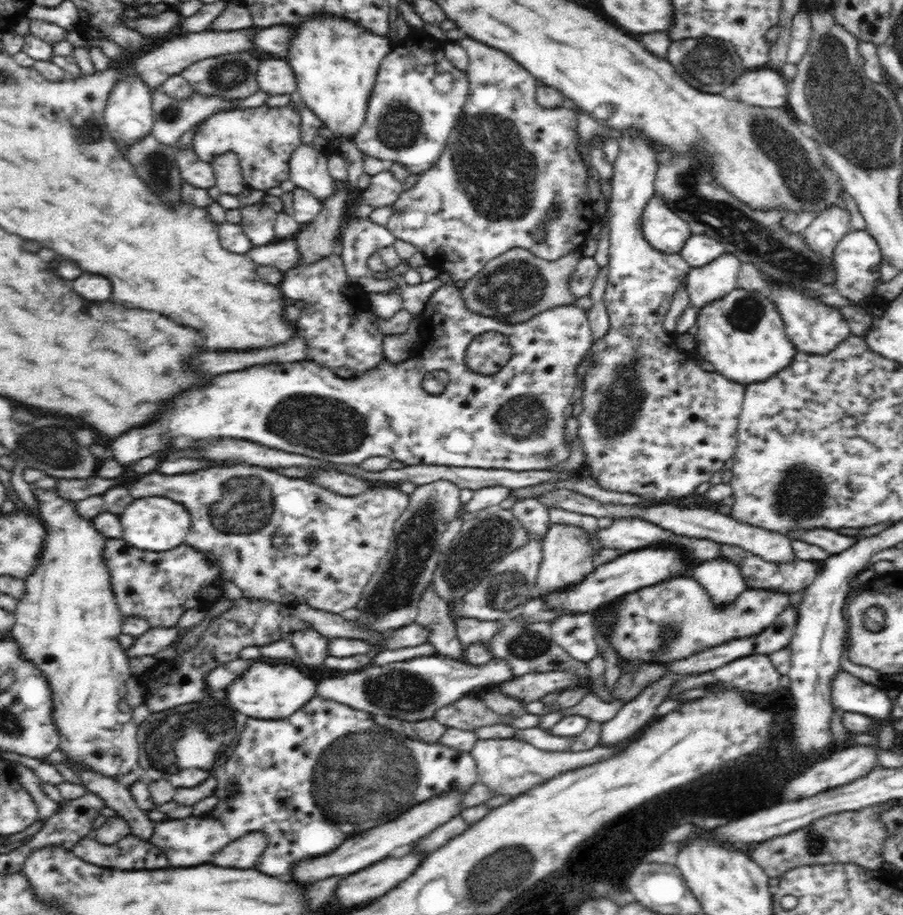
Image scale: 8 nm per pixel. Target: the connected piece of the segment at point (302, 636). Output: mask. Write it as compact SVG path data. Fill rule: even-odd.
M313 628L305 632L291 632L287 638L294 645L302 664L312 670L323 666L324 659L329 655L327 646L332 639L324 637Z

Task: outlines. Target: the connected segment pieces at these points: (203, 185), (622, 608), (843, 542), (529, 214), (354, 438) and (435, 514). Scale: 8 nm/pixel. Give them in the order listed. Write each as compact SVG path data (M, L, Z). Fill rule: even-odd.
M190 145L183 150L176 148L175 160L183 181L193 184L196 188L207 190L215 185L213 166L199 160Z
M676 577L620 597L614 605L614 624L608 641L622 661L638 658L665 665L736 638L762 634L788 607L788 600L790 593L784 591L747 588L732 604L721 608L710 600L709 593L696 579ZM668 630L678 630L677 638L666 639L664 634Z
M814 528L814 530L790 530L788 539L800 540L823 548L830 556L849 549L856 542L855 538L843 536L835 530Z
M462 35L458 44L466 50L469 57L466 71L468 81L470 82L470 96L465 102L462 114L457 118L457 123L450 133L447 148L443 151L440 159L434 164L434 167L425 170L421 174L416 184L410 189L402 191L398 200L393 202L393 213L390 215L387 223L388 230L390 230L396 239L404 240L414 245L418 252L426 255L426 264L436 268L440 275L450 277L450 280L454 282L460 282L461 280L469 281L489 260L492 260L495 256L500 256L511 248L525 248L546 261L556 260L558 257L564 256L574 249L582 250L589 236L589 228L596 222L596 219L595 211L593 210L595 201L588 195L590 194L588 183L586 183L588 182L588 175L576 145L578 132L576 130L575 111L565 109L564 107L549 109L544 107L538 101L537 79L508 54L487 46L478 40L471 39L466 35ZM550 209L556 209L556 216L554 218L551 218ZM538 229L546 229L547 234L542 236L542 240L534 240L533 232Z
M445 283L443 286L436 290L428 302L425 304L426 309L422 310L420 320L424 326L422 330L421 339L415 344L415 348L412 351L412 357L406 359L401 363L391 362L389 359L384 359L377 367L371 368L369 371L363 372L361 375L352 376L349 379L345 379L336 375L335 371L328 367L324 367L321 364L310 360L296 361L289 363L272 363L266 364L266 366L252 366L252 368L245 368L241 371L234 371L220 376L212 377L208 384L204 386L192 388L188 392L182 392L182 394L176 394L162 412L158 412L158 416L140 426L140 428L132 428L128 432L124 432L122 436L118 436L114 442L112 442L112 454L114 459L118 463L122 463L122 467L128 468L128 464L144 458L144 456L152 456L154 452L162 450L166 444L170 444L174 438L178 436L190 436L190 438L208 438L208 436L220 436L230 437L238 439L248 439L255 443L260 443L266 447L276 448L288 452L298 453L312 458L316 457L324 461L330 461L340 464L348 465L360 465L366 457L371 456L387 456L390 460L399 460L405 465L413 464L434 464L434 465L446 465L455 467L470 467L470 468L485 468L485 469L506 469L514 472L529 471L532 469L546 470L552 466L558 466L562 464L564 460L570 458L570 447L566 443L566 418L564 417L564 409L570 404L570 398L574 394L574 387L576 382L576 368L580 366L580 362L584 361L590 346L592 346L594 340L591 333L591 328L587 319L587 311L579 308L576 305L564 305L555 306L554 308L545 310L536 316L530 317L523 323L507 323L499 322L489 316L479 315L477 312L472 312L467 309L462 299L462 293L460 293L459 286L454 283ZM495 330L499 331L504 336L509 338L509 344L512 346L511 359L493 375L482 375L480 373L472 371L468 365L466 365L466 350L470 348L470 342L483 332ZM432 370L445 370L449 374L449 382L445 386L442 393L434 395L426 392L424 386L422 387L422 380L424 380L424 374L426 372L432 372Z
M442 479L417 485L409 495L410 506L396 520L388 552L370 577L356 604L356 608L361 611L361 615L356 619L359 626L366 626L373 632L384 634L415 623L418 601L425 588L433 582L438 566L440 536L446 531L447 525L462 513L460 491L458 485Z

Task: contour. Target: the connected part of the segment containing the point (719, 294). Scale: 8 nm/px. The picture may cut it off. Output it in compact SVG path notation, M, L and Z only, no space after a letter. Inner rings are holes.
M732 253L721 254L716 260L691 268L687 274L690 303L698 312L706 303L722 300L726 294L737 289L740 259Z

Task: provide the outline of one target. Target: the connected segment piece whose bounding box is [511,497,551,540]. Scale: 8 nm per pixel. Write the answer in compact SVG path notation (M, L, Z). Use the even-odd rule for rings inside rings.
M528 497L516 502L511 510L530 534L544 540L551 526L547 507L536 498Z

